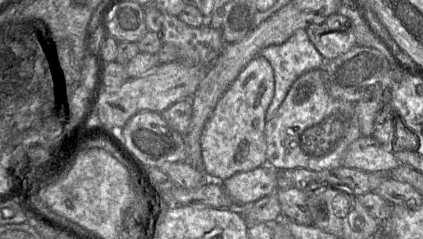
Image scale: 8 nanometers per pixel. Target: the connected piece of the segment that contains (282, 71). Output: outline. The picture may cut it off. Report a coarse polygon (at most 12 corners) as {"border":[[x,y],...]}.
{"border":[[298,29],[263,48],[275,79],[265,114],[273,117],[293,82],[326,61]]}

